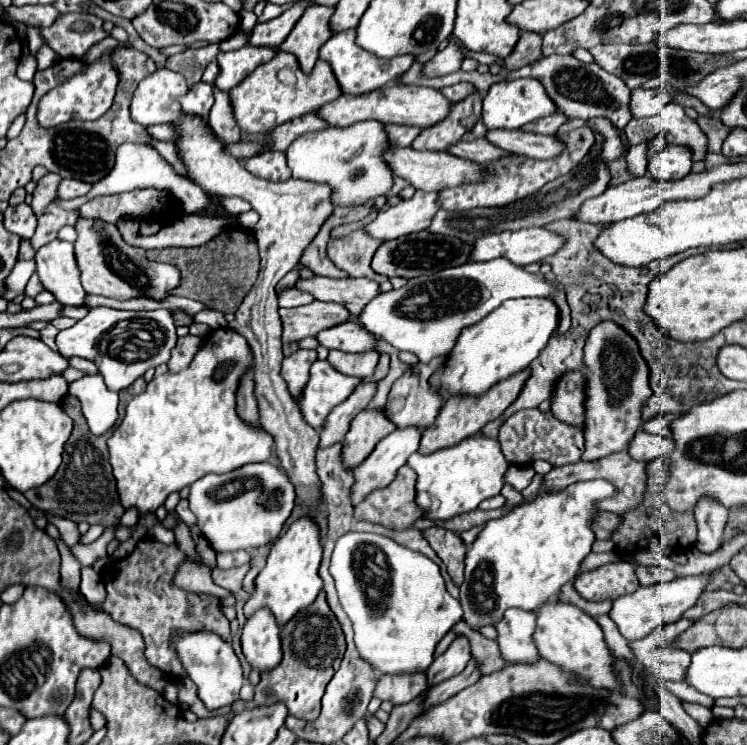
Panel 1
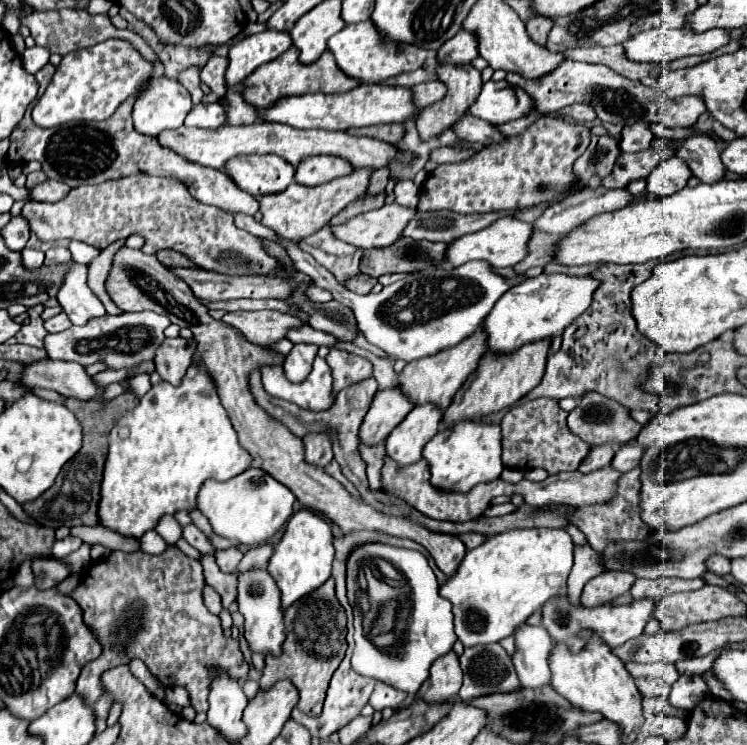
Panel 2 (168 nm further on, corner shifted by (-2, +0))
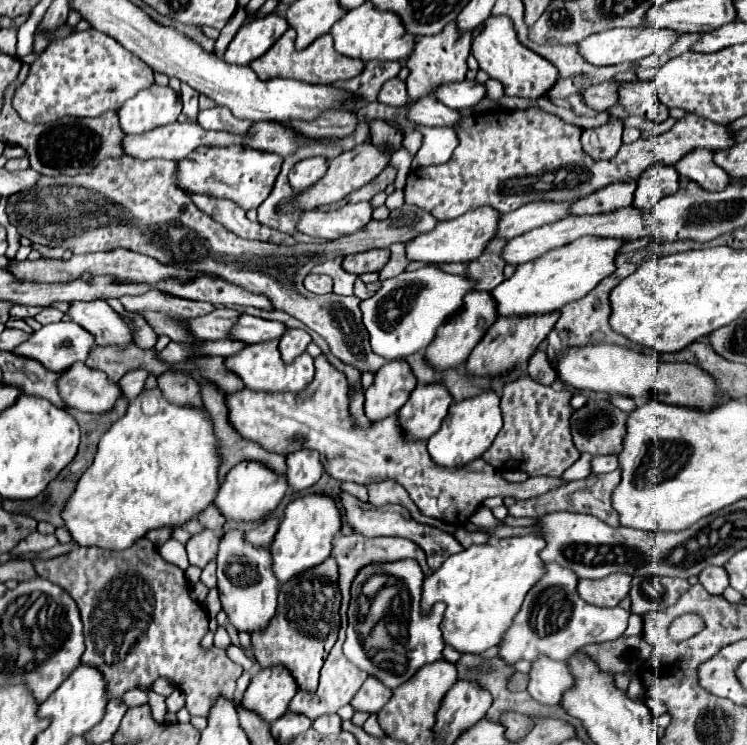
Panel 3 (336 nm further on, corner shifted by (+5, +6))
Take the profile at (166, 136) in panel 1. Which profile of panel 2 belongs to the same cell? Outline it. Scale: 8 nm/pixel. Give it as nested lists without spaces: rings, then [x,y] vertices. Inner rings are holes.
[[[259,123],[259,125],[221,125],[217,129],[199,129],[199,127],[177,127],[163,131],[157,135],[159,143],[163,147],[169,147],[173,151],[179,151],[185,159],[193,163],[201,163],[207,167],[223,169],[225,163],[237,155],[263,155],[263,153],[275,153],[283,159],[287,159],[291,165],[297,165],[303,157],[309,155],[341,155],[343,159],[351,159],[353,167],[369,167],[369,169],[381,169],[389,167],[391,161],[397,161],[401,165],[409,165],[417,157],[409,151],[401,151],[391,143],[379,141],[379,139],[369,139],[369,137],[355,137],[345,131],[325,131],[325,129],[311,129],[311,131],[301,131],[289,125],[281,123]]]

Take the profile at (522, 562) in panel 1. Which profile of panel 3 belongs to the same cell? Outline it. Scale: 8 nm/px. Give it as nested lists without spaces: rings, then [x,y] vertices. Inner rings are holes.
[[[538,535],[506,537],[488,545],[474,545],[446,559],[438,571],[424,579],[422,613],[430,613],[438,601],[446,603],[440,625],[446,645],[452,645],[458,653],[482,653],[498,645],[498,637],[502,637],[502,629],[506,629],[514,613],[518,613],[522,597],[526,597],[534,581],[544,573],[544,563],[538,557],[544,545]]]

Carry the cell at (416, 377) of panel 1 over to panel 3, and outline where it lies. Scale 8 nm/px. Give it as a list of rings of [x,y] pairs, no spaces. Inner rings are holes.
[[[470,291],[466,293],[466,297],[462,299],[464,305],[458,313],[454,313],[446,323],[442,323],[436,331],[434,341],[428,345],[426,349],[426,359],[430,365],[434,365],[436,369],[444,371],[444,369],[454,369],[460,363],[464,363],[470,355],[470,351],[474,349],[474,345],[484,337],[486,329],[496,321],[498,313],[496,313],[496,303],[490,291]]]

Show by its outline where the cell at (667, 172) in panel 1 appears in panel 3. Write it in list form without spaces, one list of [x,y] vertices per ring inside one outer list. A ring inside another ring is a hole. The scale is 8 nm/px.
[[[648,169],[636,181],[638,189],[634,195],[634,207],[642,213],[648,213],[662,197],[674,195],[678,191],[678,173],[676,169]]]

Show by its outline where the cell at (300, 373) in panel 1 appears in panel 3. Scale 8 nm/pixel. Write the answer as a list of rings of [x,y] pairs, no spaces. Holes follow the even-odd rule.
[[[288,329],[282,337],[280,337],[280,353],[282,353],[282,359],[288,363],[288,361],[294,361],[300,353],[306,351],[308,343],[310,343],[310,335],[304,331],[304,329]]]

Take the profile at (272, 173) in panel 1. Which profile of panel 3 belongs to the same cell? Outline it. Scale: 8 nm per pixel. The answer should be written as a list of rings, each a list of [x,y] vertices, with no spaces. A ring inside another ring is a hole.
[[[216,145],[200,147],[190,157],[176,163],[176,183],[184,193],[202,193],[208,197],[230,199],[244,211],[256,209],[274,187],[282,157],[276,153],[240,147],[240,145]]]

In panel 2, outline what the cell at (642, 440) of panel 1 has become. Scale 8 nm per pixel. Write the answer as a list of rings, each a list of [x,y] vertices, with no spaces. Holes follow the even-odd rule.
[[[637,441],[623,443],[623,445],[617,449],[611,465],[617,467],[617,471],[627,473],[627,471],[631,471],[631,469],[635,469],[635,467],[639,465],[643,453],[645,453],[645,449],[643,449],[641,445],[637,445]]]

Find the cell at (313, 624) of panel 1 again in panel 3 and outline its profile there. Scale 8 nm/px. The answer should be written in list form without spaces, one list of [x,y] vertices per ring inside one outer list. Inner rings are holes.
[[[328,557],[322,565],[292,577],[280,587],[278,609],[270,625],[252,635],[254,655],[260,667],[284,665],[296,679],[300,689],[314,691],[318,687],[320,669],[336,643],[340,629],[340,589],[338,589],[338,563],[334,557]]]

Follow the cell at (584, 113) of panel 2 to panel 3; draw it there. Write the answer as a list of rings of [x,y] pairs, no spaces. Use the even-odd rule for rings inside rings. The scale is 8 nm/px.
[[[610,81],[610,83],[600,83],[596,87],[590,87],[582,95],[584,95],[586,103],[592,109],[606,111],[606,109],[618,105],[618,91],[620,91],[620,85],[614,83],[614,81]]]

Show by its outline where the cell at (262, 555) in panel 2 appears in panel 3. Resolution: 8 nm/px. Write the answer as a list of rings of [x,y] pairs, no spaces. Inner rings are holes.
[[[268,517],[266,521],[258,523],[246,537],[252,545],[262,545],[262,547],[268,547],[272,541],[274,541],[274,535],[278,531],[278,523],[280,519],[278,517]]]

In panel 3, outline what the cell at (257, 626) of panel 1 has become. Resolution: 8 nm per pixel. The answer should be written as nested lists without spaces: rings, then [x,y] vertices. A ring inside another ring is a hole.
[[[230,529],[220,537],[220,551],[216,557],[216,565],[218,565],[216,569],[218,593],[220,593],[222,609],[228,615],[228,621],[238,631],[248,631],[248,633],[266,627],[276,613],[276,599],[280,587],[272,571],[270,551],[248,543],[244,531]]]

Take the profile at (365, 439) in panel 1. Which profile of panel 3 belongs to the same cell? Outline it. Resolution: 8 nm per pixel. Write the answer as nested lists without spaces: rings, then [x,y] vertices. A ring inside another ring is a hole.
[[[396,359],[380,367],[374,383],[366,389],[366,417],[382,421],[400,411],[416,387],[416,377],[404,359]]]

